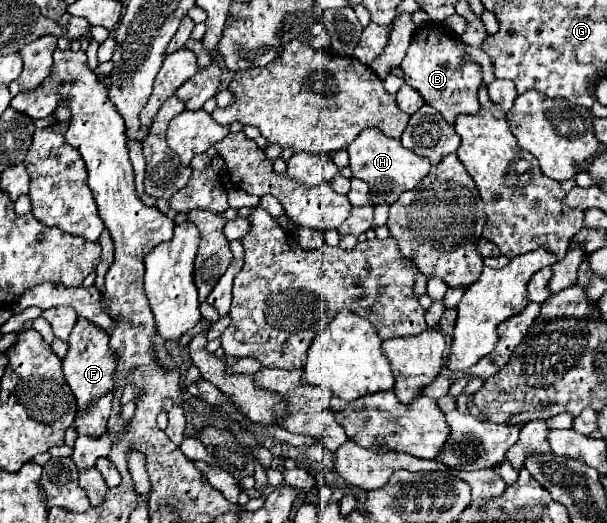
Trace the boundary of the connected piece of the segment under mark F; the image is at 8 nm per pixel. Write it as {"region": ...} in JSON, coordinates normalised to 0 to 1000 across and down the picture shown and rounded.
{"region":[[[129,608],[119,639],[115,639],[115,669],[109,677],[109,685],[102,688],[102,704],[105,704],[105,719],[112,738],[119,742],[125,769],[129,769],[129,784],[142,784],[148,769],[155,769],[158,761],[185,750],[188,742],[188,715],[191,715],[191,692],[194,692],[194,677],[188,677],[185,662],[181,662],[181,646],[178,635],[171,635],[168,627],[155,623],[148,612],[142,608]]]}

